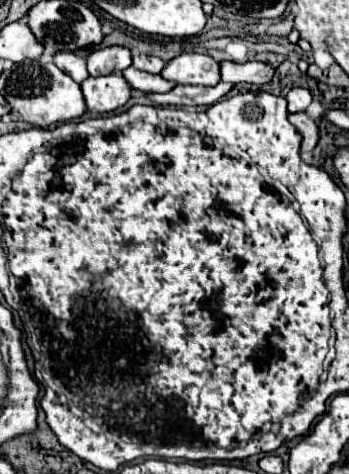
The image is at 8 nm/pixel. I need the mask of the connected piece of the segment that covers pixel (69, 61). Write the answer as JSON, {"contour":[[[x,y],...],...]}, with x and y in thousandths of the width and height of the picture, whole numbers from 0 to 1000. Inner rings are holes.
{"contour":[[[175,108],[175,112],[163,112],[163,116],[158,116],[158,137],[163,137],[181,154],[203,158],[203,167],[221,171],[221,175],[232,175],[232,171],[244,171],[244,167],[255,162],[249,141],[244,141],[244,124],[238,124],[232,116],[221,116],[221,112],[203,112],[203,108]]]}

